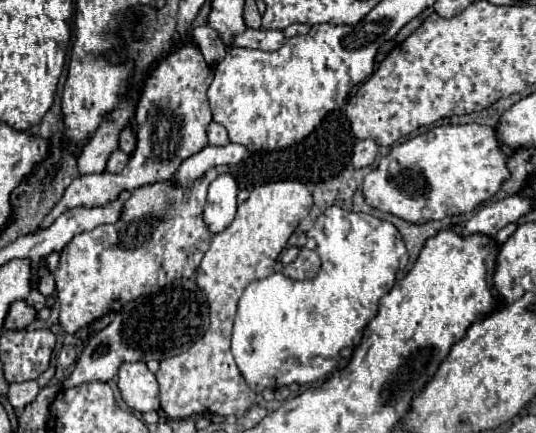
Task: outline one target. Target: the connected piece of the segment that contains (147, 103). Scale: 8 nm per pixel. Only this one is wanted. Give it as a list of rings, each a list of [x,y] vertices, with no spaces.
[[[184,43],[172,55],[162,59],[150,77],[144,81],[138,103],[136,103],[136,151],[132,153],[128,165],[122,173],[100,173],[100,175],[84,175],[76,177],[58,205],[44,217],[38,229],[48,229],[56,217],[60,217],[68,209],[76,207],[104,207],[116,201],[122,191],[134,191],[142,185],[170,181],[180,167],[180,161],[196,155],[200,149],[208,145],[206,127],[212,121],[210,105],[208,105],[208,85],[212,83],[212,69],[204,61],[200,49],[192,43]]]

